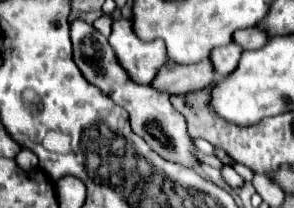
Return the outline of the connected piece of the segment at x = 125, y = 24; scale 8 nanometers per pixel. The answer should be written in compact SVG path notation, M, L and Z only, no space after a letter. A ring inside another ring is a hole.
M114 20L108 42L114 48L118 64L136 84L148 84L154 78L154 72L166 64L166 48L162 40L138 40L130 28L130 20Z

